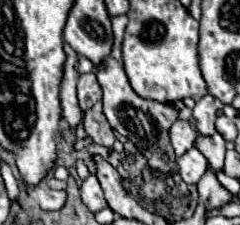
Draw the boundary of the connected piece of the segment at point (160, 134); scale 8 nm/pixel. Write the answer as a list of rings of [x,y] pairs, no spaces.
[[[106,58],[102,64],[96,66],[96,80],[102,88],[104,116],[108,118],[110,126],[136,144],[136,148],[148,158],[150,168],[162,170],[164,174],[174,170],[176,168],[176,156],[174,156],[174,150],[172,150],[170,140],[168,140],[168,130],[178,120],[178,110],[170,104],[162,104],[156,100],[146,100],[146,98],[138,96],[132,90],[122,64],[114,58]]]

